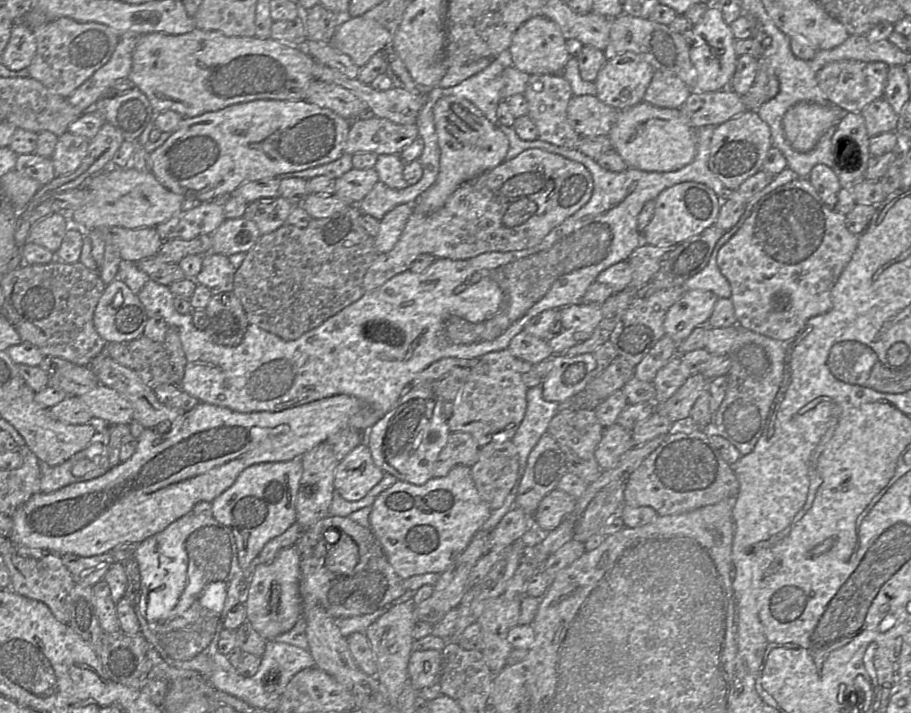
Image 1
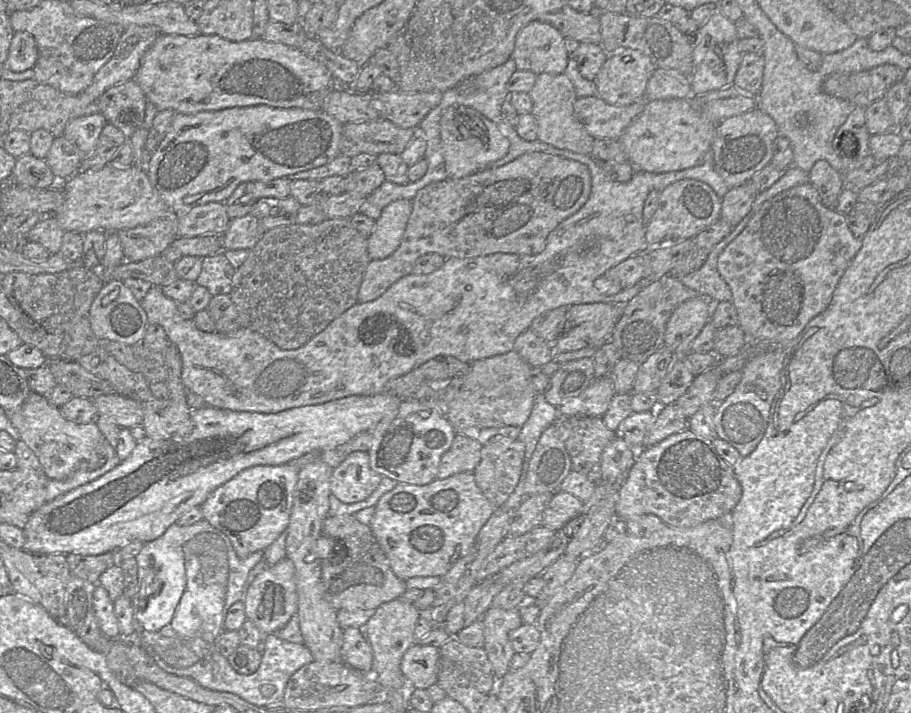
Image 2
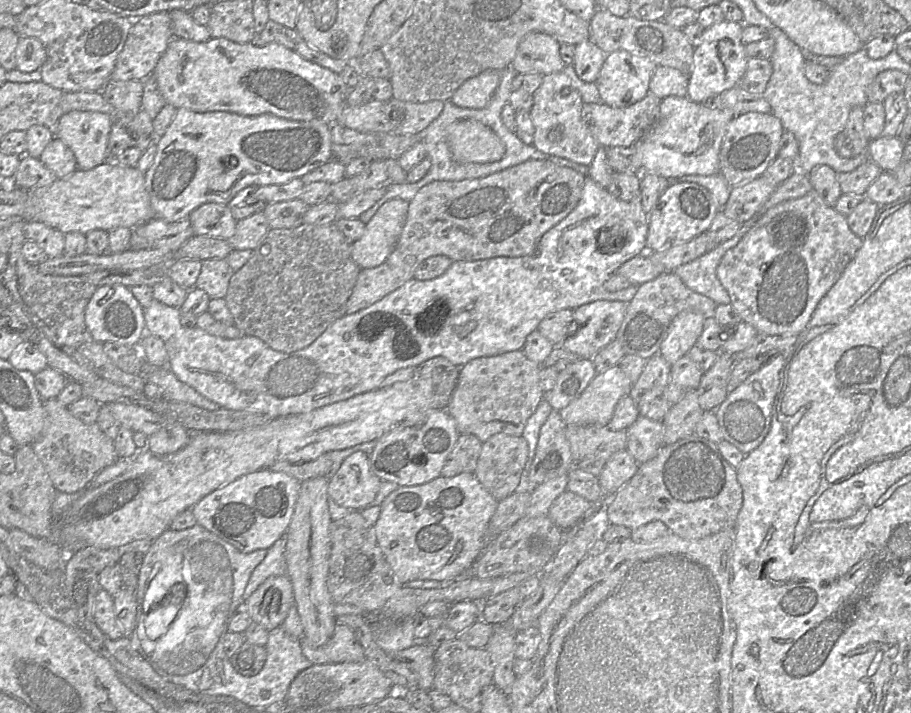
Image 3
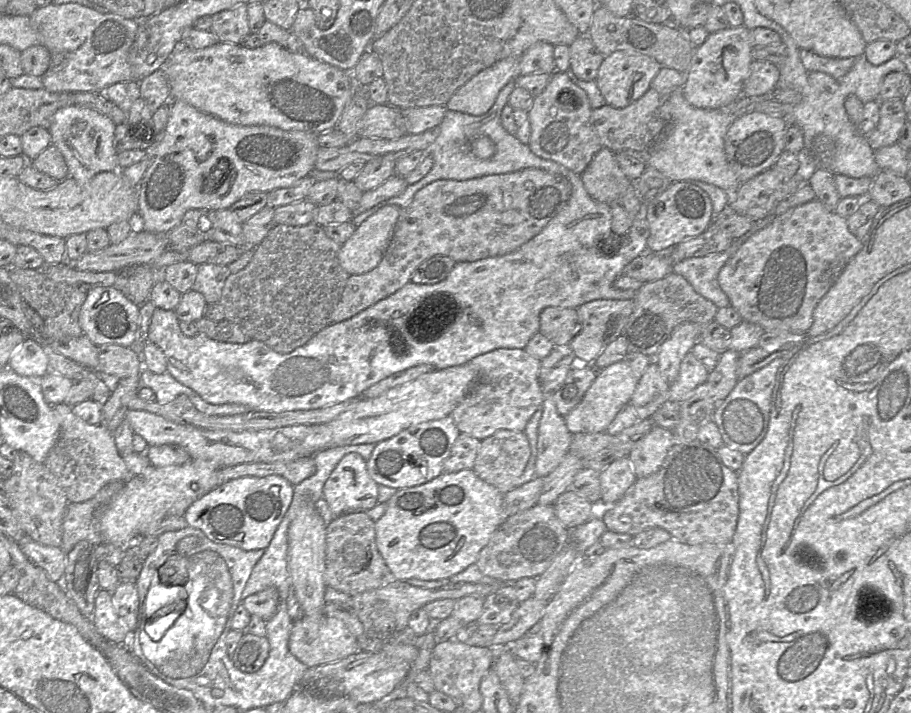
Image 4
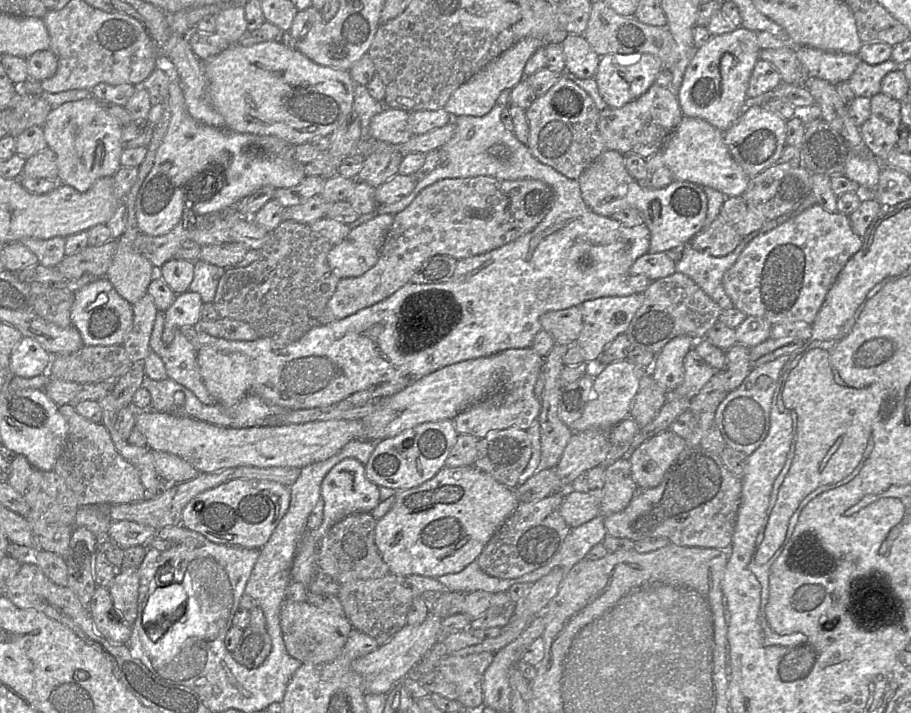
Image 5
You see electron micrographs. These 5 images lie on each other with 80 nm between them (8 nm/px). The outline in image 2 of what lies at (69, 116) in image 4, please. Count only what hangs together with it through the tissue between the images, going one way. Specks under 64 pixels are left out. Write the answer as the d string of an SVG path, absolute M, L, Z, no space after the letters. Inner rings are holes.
M100 112L77 117L67 122L63 136L77 145L83 160L93 155L100 133L106 124L107 121Z

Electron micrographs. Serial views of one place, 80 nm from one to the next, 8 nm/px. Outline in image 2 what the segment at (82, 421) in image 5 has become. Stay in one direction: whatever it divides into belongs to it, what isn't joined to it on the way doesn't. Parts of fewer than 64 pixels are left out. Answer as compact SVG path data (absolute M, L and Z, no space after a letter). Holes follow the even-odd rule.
M31 391L21 406L6 411L21 440L35 453L47 477L54 480L64 480L74 473L82 461L91 457L104 438L95 421L74 423L64 418L59 408L52 405L45 396Z

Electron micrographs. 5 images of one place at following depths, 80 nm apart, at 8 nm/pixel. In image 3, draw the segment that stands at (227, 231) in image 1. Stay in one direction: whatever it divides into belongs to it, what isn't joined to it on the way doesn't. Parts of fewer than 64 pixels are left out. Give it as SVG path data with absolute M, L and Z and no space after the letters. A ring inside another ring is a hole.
M256 212L237 221L235 234L226 241L233 250L254 250L269 230L270 227L264 213Z

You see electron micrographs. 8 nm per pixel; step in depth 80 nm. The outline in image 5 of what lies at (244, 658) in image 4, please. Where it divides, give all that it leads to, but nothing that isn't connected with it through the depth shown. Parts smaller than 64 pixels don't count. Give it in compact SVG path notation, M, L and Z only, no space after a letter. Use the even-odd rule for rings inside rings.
M248 626L231 652L236 662L248 669L259 667L268 657L272 648L271 638L265 627Z

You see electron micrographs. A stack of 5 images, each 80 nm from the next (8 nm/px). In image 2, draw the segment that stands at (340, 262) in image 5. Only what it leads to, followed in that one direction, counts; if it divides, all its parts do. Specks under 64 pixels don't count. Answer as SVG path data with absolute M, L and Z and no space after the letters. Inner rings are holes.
M401 199L382 210L372 234L367 238L370 260L382 260L395 252L403 238L411 208L412 201Z

